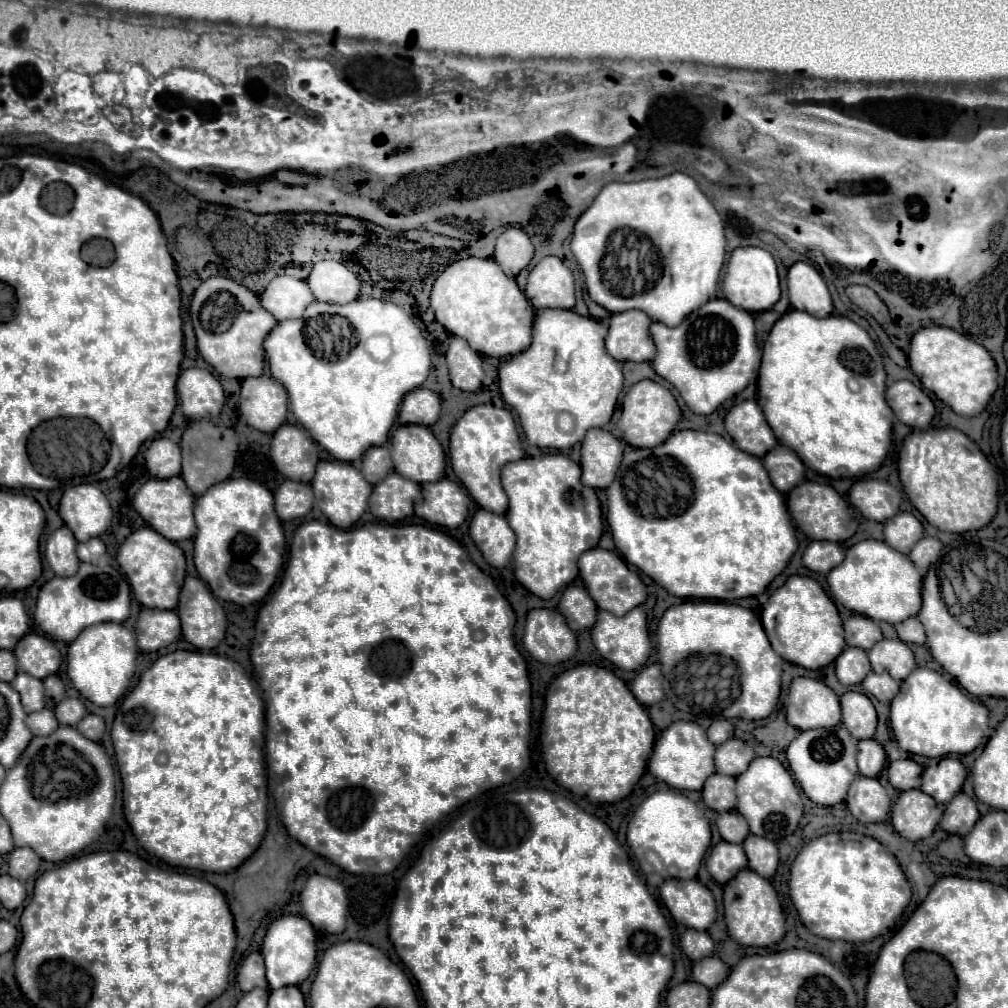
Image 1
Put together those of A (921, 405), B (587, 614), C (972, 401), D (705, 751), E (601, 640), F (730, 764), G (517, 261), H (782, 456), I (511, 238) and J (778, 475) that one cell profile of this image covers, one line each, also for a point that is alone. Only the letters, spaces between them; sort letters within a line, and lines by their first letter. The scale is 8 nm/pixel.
A
B
C
D
E
F
G I
H J

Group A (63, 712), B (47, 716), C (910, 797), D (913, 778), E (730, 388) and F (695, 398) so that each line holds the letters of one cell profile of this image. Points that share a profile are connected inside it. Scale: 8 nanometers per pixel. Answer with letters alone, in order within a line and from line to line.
A
B
C
D
E F

